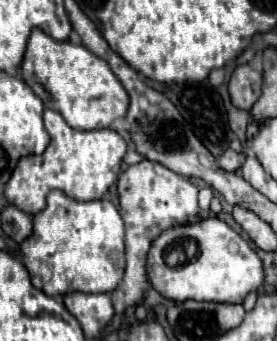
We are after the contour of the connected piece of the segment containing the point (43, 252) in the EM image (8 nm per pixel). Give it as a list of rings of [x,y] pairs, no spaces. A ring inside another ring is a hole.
[[[53,190],[47,196],[47,208],[33,216],[33,234],[19,244],[19,254],[25,264],[33,286],[47,296],[63,296],[67,292],[91,292],[107,294],[113,292],[125,274],[125,238],[123,238],[123,220],[119,210],[109,200],[91,200],[79,202],[69,198],[61,190]],[[111,252],[117,252],[117,258],[109,258]]]

